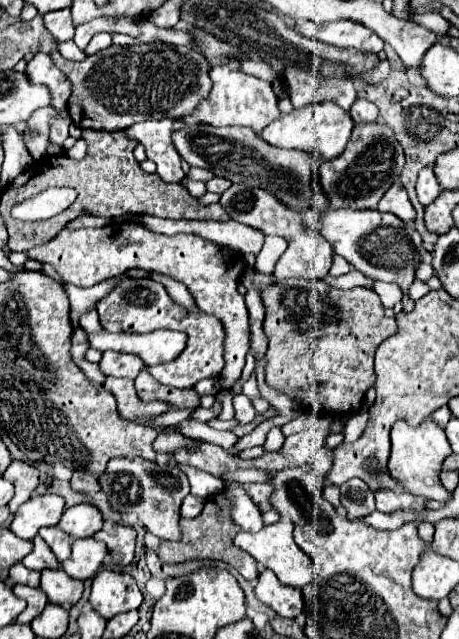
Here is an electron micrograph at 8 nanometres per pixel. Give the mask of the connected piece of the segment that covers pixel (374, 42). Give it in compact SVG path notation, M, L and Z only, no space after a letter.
M348 19L322 25L306 21L304 25L296 25L296 31L310 39L318 39L338 47L354 47L366 53L380 53L384 47L384 41L378 39L378 35L374 35L368 27L362 27L362 23L354 23Z

